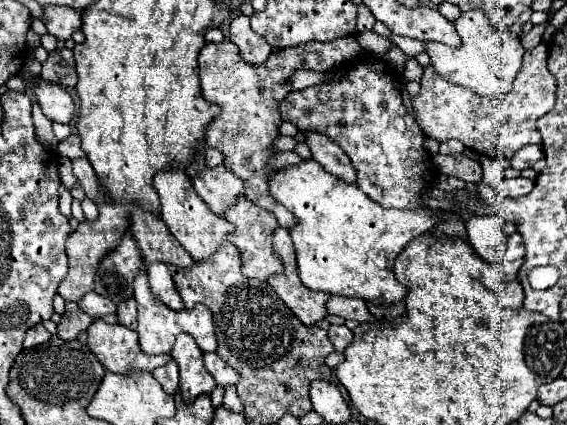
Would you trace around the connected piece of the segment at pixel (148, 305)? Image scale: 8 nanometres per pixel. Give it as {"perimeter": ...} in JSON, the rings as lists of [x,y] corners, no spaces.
{"perimeter":[[[139,273],[135,277],[135,301],[137,301],[137,333],[139,333],[139,345],[143,349],[145,355],[161,355],[161,353],[169,353],[175,337],[179,333],[189,333],[195,343],[199,345],[201,351],[215,351],[217,349],[217,339],[215,339],[215,325],[213,325],[213,317],[211,311],[203,305],[197,305],[193,309],[183,309],[183,311],[173,311],[169,307],[165,307],[149,289],[147,283],[147,273]]]}

